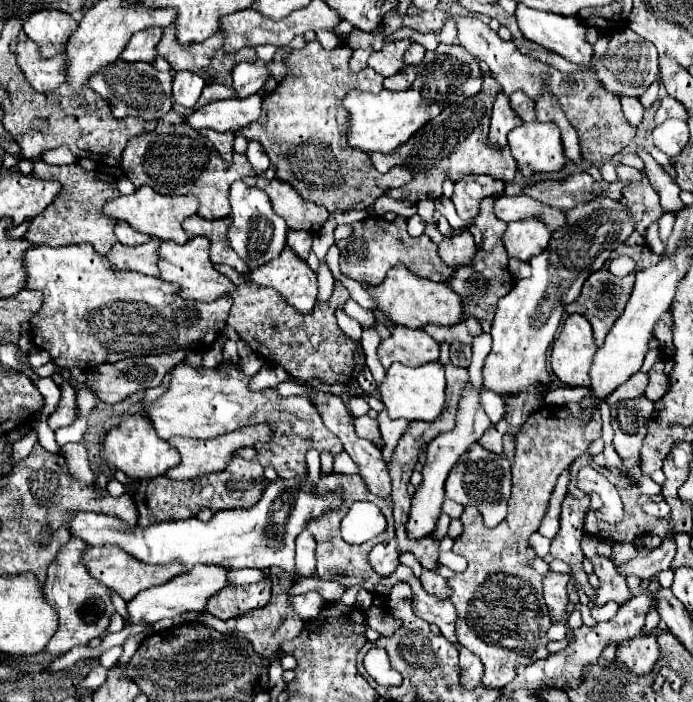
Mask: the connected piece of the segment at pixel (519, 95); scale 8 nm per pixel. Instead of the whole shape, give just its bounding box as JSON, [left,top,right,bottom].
[509,92,535,122]

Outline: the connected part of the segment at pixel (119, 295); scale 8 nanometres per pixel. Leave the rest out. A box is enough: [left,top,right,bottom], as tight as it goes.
[25,244,231,370]

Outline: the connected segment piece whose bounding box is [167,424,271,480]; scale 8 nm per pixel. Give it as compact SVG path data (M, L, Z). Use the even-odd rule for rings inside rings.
M267 424L239 428L239 430L233 430L233 432L227 432L227 434L221 434L217 438L211 438L211 440L193 440L193 438L175 436L175 438L169 440L169 444L179 450L181 462L175 468L171 468L167 472L167 476L173 478L173 480L189 480L189 478L197 478L197 476L203 476L203 474L221 472L227 466L227 462L235 456L235 450L239 446L253 446L255 442L265 442L269 438L271 438L271 430L269 430Z

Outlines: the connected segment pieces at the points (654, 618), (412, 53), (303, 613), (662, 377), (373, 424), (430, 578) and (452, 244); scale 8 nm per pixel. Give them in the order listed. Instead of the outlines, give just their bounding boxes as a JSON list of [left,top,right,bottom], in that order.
[[642,608,660,635],[401,42,425,72],[291,592,323,622],[645,360,669,402],[355,416,383,444],[421,570,451,600],[439,228,477,268]]

